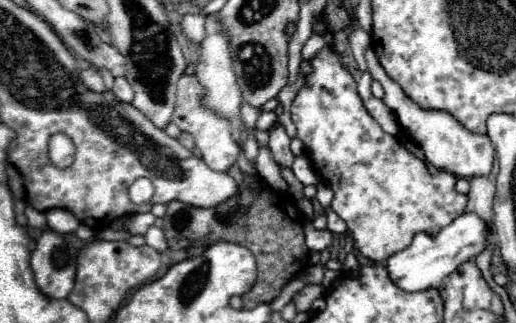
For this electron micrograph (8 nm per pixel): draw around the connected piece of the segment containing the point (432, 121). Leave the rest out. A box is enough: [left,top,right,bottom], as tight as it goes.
[365,48,495,178]

